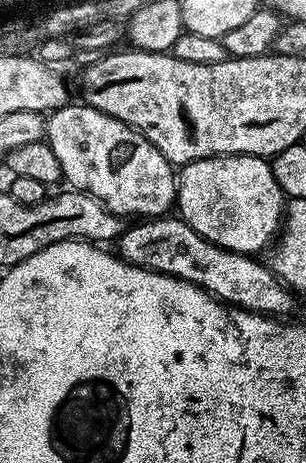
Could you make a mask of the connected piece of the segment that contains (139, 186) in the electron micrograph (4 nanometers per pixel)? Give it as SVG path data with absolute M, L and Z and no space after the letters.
M87 105L59 107L46 119L46 142L58 157L67 186L93 195L107 211L131 217L164 217L176 202L177 172L155 145L130 125Z

